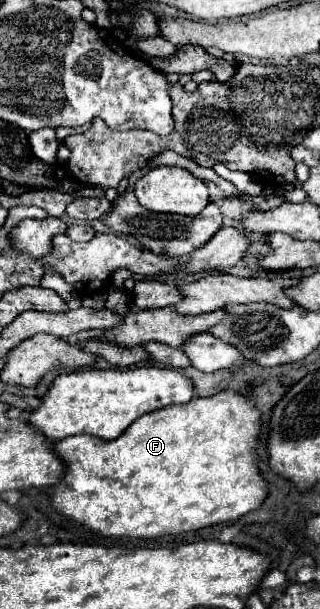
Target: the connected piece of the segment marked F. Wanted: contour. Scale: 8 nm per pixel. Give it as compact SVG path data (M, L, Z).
M228 389L212 397L194 397L184 405L168 405L146 413L114 441L104 441L94 435L66 437L54 445L54 451L68 469L62 483L50 495L52 505L58 513L104 537L152 539L234 521L258 509L268 495L268 481L262 477L256 453L260 427L262 411L248 395Z

